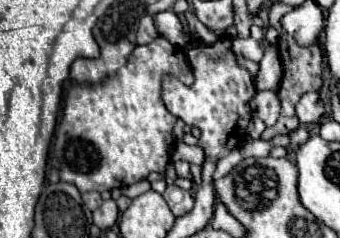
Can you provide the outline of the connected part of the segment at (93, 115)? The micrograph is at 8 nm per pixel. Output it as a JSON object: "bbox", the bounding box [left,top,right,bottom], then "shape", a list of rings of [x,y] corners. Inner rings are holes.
{"bbox":[51,36,193,192],"shape":[[[157,36],[151,44],[135,46],[129,56],[129,62],[119,68],[113,76],[105,78],[99,84],[77,84],[73,82],[63,106],[63,118],[55,130],[55,138],[51,142],[51,164],[59,168],[61,180],[75,184],[81,192],[89,190],[111,190],[111,188],[127,188],[143,178],[149,172],[163,172],[169,162],[175,140],[173,128],[177,118],[171,116],[161,100],[161,78],[165,74],[175,74],[181,82],[193,84],[191,68],[187,64],[187,56],[183,50],[173,46],[165,36]]]}

